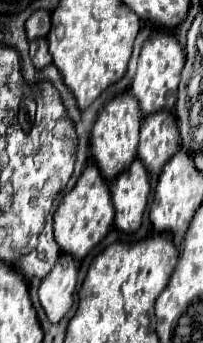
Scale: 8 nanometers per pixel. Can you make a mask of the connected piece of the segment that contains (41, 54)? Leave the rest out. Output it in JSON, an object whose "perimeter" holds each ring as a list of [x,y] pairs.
{"perimeter":[[[34,39],[30,43],[30,57],[32,57],[32,61],[34,61],[36,67],[44,67],[44,65],[52,63],[52,55],[48,51],[46,39]]]}

